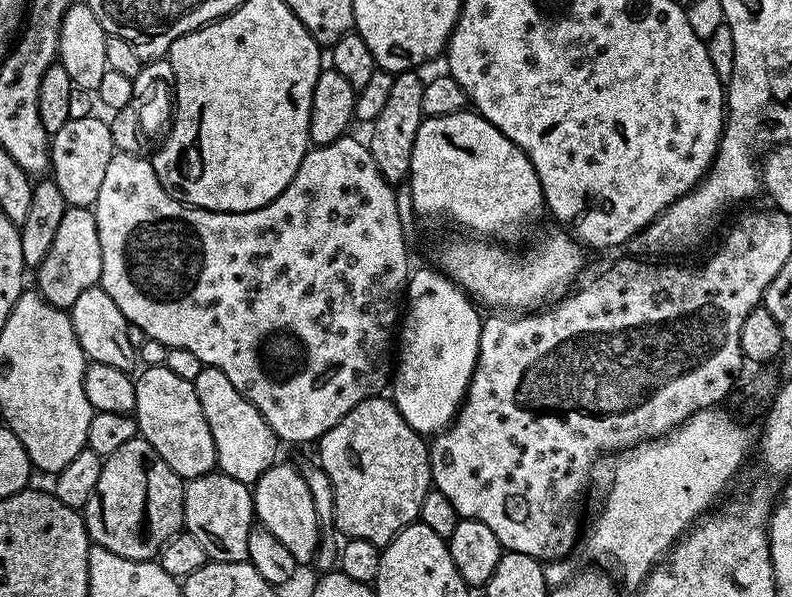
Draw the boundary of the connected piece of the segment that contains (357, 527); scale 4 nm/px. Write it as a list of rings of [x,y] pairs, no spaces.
[[[387,395],[369,396],[358,402],[338,426],[321,436],[318,441],[318,463],[330,478],[336,507],[335,531],[350,540],[365,540],[377,546],[390,543],[406,526],[417,523],[422,510],[422,498],[433,487],[430,448],[425,437],[413,430],[402,418]]]

